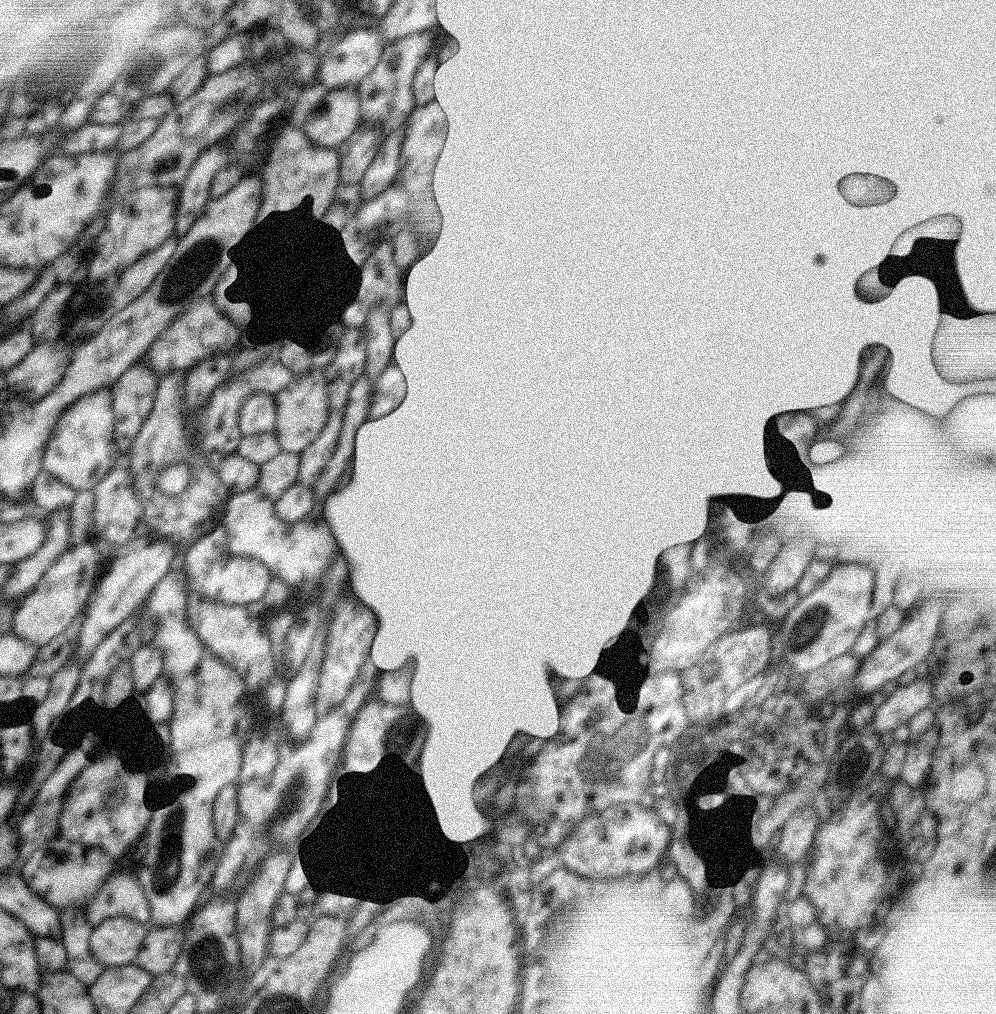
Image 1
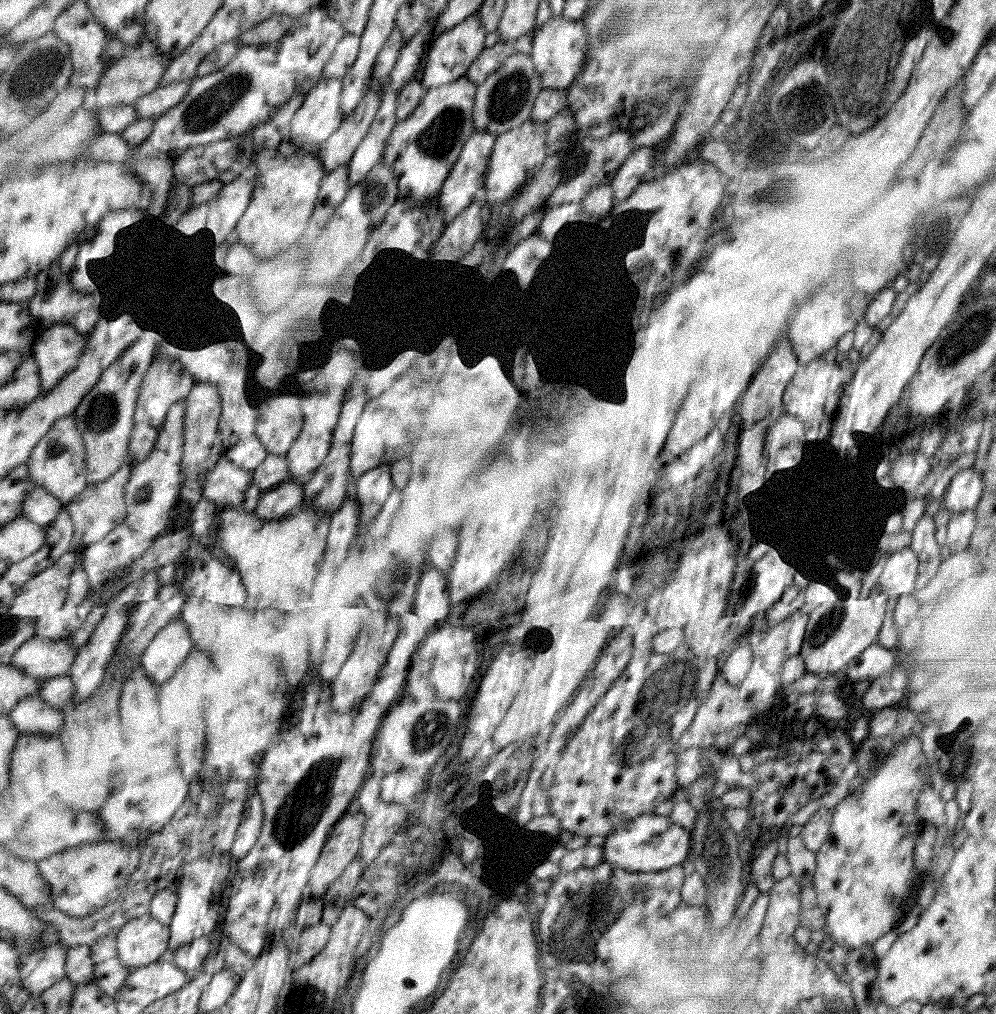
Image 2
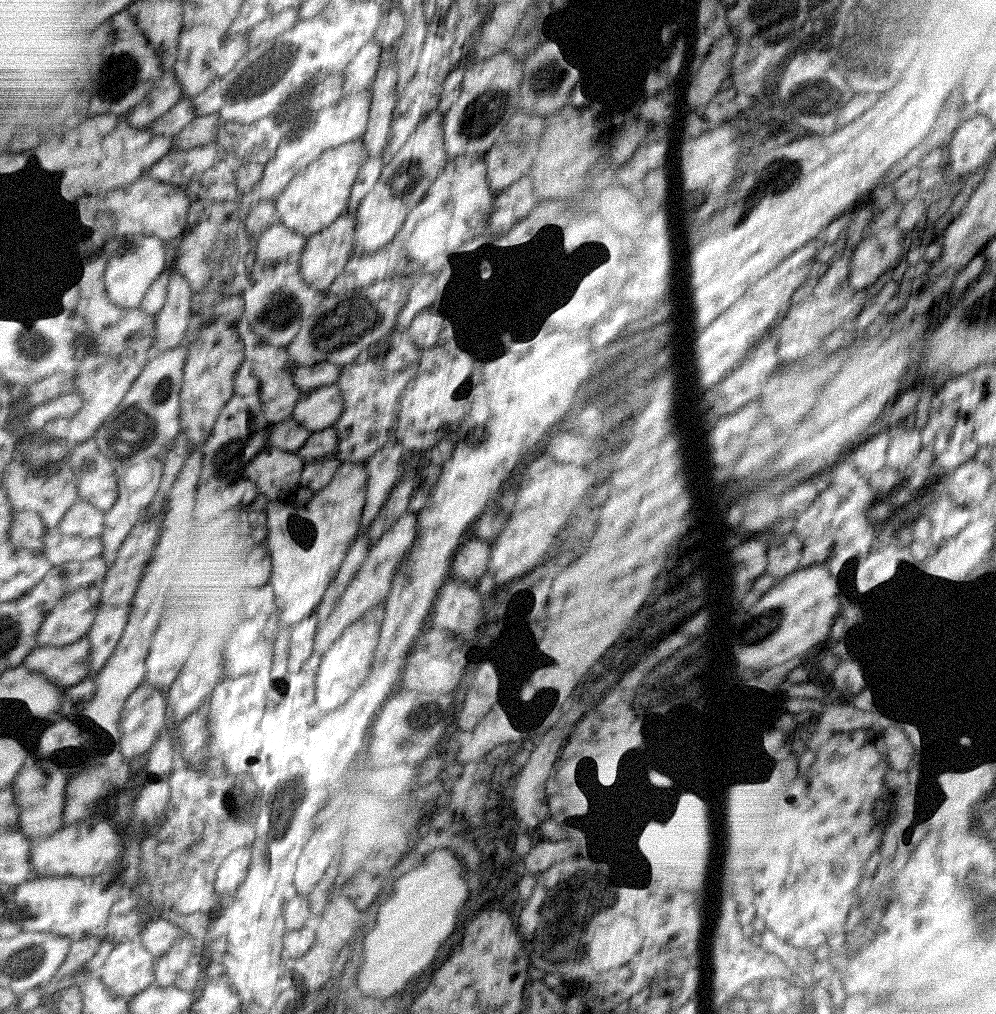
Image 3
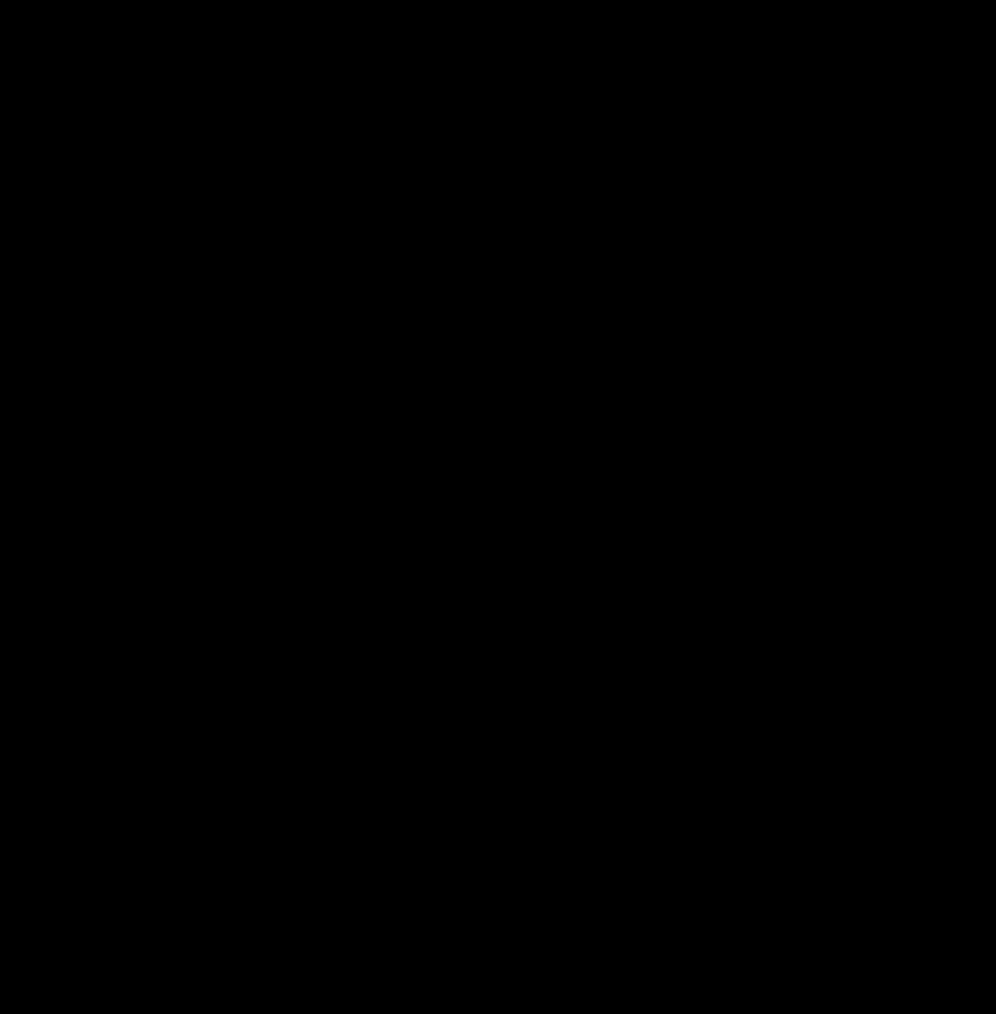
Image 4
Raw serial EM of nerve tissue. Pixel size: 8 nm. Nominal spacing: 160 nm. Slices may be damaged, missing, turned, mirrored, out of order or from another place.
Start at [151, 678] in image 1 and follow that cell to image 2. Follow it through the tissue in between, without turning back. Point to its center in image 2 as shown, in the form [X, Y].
[171, 646]

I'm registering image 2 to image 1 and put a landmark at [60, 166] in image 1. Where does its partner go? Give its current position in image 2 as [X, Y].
[37, 172]

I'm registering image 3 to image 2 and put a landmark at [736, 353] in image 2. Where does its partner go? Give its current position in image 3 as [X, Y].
[707, 349]

